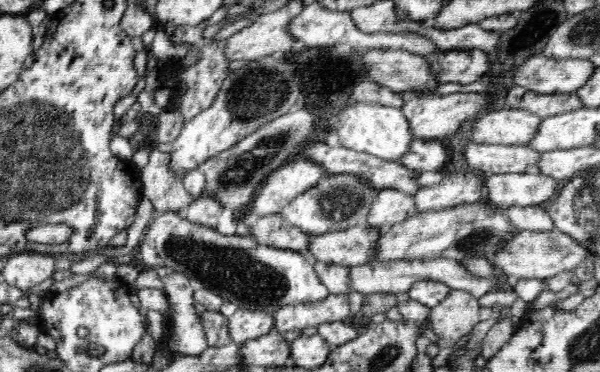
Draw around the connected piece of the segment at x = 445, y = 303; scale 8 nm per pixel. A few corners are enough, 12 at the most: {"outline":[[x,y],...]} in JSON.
{"outline":[[451,289],[430,309],[441,347],[454,346],[480,322],[478,301]]}

